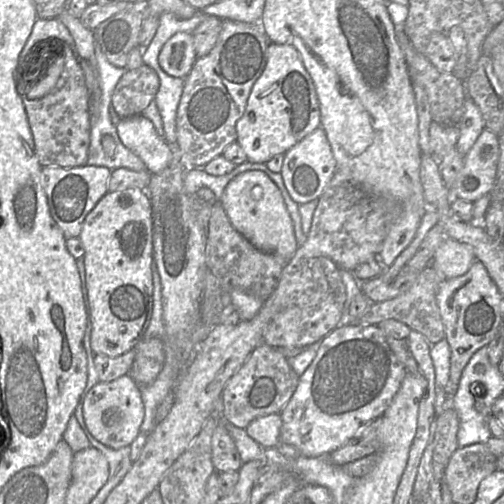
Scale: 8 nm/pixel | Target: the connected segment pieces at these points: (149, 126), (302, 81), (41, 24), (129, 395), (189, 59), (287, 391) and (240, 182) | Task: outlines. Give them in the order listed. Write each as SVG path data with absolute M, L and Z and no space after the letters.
M144 116L122 119L116 129L121 142L144 162L149 173L162 172L174 160L171 145L159 137L153 123Z
M270 42L263 72L253 84L245 111L236 123L236 143L243 149L247 161L266 163L278 154L285 154L297 142L320 126L319 101L313 81L305 69L298 51L291 45Z
M37 18L19 56L19 76L24 72L32 53L36 52L33 49L48 45L50 40L64 41L76 54L75 42L67 27L58 18Z
M125 374L110 382L99 381L84 400L83 416L92 435L102 444L119 449L131 445L141 431L145 407L138 384Z
M177 32L163 45L158 62L170 76L183 78L191 71L197 56L191 33Z
M265 342L258 345L227 382L222 398L223 417L236 427L245 429L256 418L280 413L291 399L299 382L299 375L275 347Z
M249 170L224 188L220 203L235 230L257 249L287 263L298 248L293 222L277 185L262 171Z

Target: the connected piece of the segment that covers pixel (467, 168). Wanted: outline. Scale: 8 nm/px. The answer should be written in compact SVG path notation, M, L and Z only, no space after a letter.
M484 128L464 156L463 167L449 189L449 203L456 199L474 203L490 193L496 180L498 160L499 138Z

